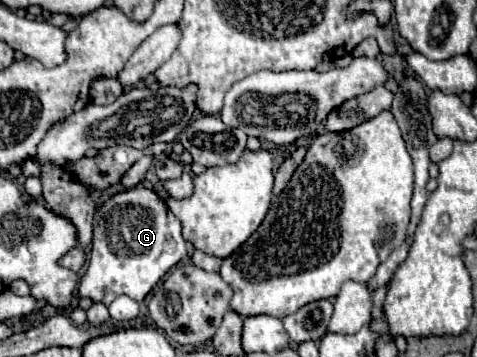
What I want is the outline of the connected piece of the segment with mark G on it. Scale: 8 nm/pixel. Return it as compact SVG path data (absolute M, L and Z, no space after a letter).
M134 187L120 191L94 213L90 263L80 279L78 297L88 297L104 305L110 305L120 295L142 301L162 275L186 257L186 253L180 221L152 189Z

